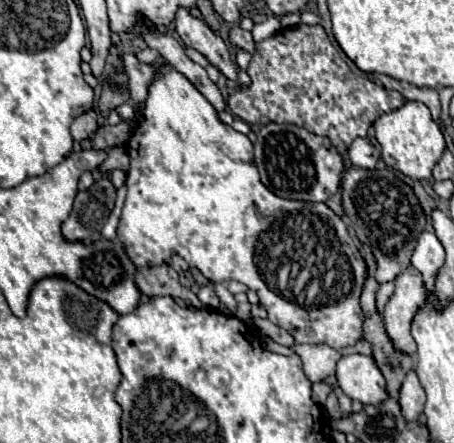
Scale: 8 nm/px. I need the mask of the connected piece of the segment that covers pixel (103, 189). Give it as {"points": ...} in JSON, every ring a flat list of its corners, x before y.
{"points":[[98,178,86,192,78,192,74,210,62,224,62,236,68,242,94,244,100,240,100,228,114,208,116,188,108,178]]}

